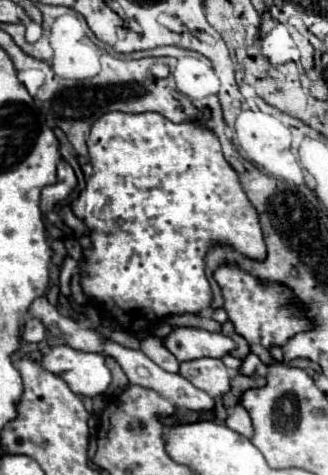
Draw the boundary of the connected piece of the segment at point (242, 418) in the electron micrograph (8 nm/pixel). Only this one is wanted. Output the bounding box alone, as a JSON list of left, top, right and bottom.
[226,406,254,438]

